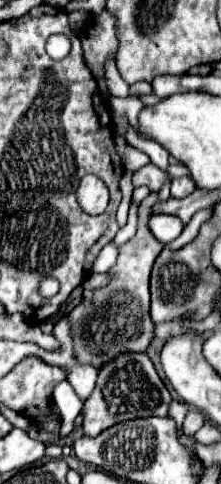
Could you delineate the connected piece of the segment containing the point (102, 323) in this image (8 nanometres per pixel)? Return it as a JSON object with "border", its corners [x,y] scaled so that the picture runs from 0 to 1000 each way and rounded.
{"border":[[[679,399],[624,428],[624,477],[615,486],[552,506],[534,519],[534,539],[498,556],[516,576],[462,601],[425,605],[416,622],[371,622],[308,647],[326,663],[335,721],[344,738],[380,750],[416,750],[434,762],[498,746],[507,738],[570,725],[661,725],[697,667],[679,659],[679,564],[706,527],[742,514],[733,502],[688,494],[688,477],[670,477],[670,452],[688,448],[688,428],[715,415],[715,403]]]}

